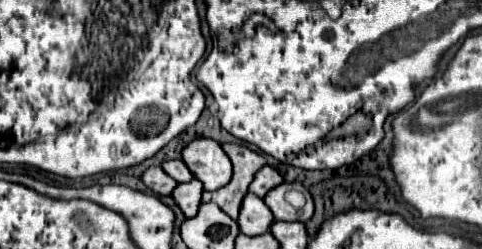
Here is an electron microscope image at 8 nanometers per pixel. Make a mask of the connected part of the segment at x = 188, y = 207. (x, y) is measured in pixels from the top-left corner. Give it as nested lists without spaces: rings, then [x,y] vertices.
[[[191,180],[187,184],[179,184],[179,188],[173,190],[173,198],[179,204],[179,208],[185,212],[185,216],[195,216],[199,212],[201,204],[201,194],[203,194],[203,184],[199,180]]]

